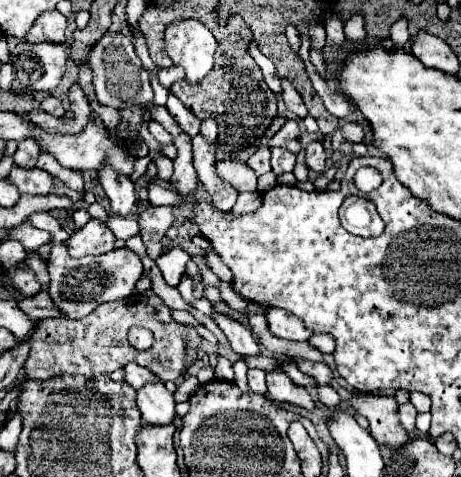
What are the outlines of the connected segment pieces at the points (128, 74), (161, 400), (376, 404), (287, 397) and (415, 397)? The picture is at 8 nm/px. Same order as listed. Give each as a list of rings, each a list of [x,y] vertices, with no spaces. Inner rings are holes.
[[[107,31],[103,39],[97,41],[97,47],[89,51],[89,67],[93,71],[93,87],[97,101],[103,105],[115,107],[129,107],[129,105],[143,105],[147,109],[145,121],[149,121],[149,107],[153,105],[153,89],[149,83],[149,71],[143,67],[139,57],[135,55],[135,47],[131,39],[123,33]]]
[[[161,381],[147,383],[137,391],[137,407],[143,425],[171,425],[175,421],[175,399]]]
[[[363,393],[355,395],[351,403],[359,415],[369,419],[369,431],[381,447],[397,453],[411,441],[411,435],[403,431],[397,419],[397,401],[393,395]]]
[[[267,373],[267,395],[273,401],[283,401],[283,403],[291,403],[297,407],[303,407],[307,411],[315,409],[315,403],[311,399],[311,395],[305,391],[305,387],[295,385],[285,373]]]
[[[417,391],[411,393],[411,403],[413,403],[413,407],[415,407],[419,413],[429,411],[429,407],[431,407],[431,399],[429,399],[427,395],[423,395],[423,393],[417,393]]]

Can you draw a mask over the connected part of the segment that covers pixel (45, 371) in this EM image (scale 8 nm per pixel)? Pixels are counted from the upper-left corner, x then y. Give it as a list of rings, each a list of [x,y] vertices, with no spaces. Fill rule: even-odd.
[[[153,289],[143,293],[133,293],[129,299],[103,303],[85,319],[39,319],[31,337],[29,337],[29,357],[25,361],[23,373],[27,379],[51,379],[57,375],[83,375],[83,377],[99,377],[109,375],[127,363],[137,363],[151,369],[159,379],[179,381],[183,369],[187,365],[187,347],[185,337],[189,333],[189,325],[177,323],[171,317],[171,309],[165,301],[155,295]],[[131,327],[147,327],[155,335],[155,343],[151,349],[139,351],[135,349],[127,333]]]

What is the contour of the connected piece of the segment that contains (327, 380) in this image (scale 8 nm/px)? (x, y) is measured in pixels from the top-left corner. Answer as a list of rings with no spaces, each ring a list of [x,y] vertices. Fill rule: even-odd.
[[[293,357],[293,361],[297,363],[299,371],[315,377],[317,383],[321,383],[321,385],[333,383],[333,371],[325,363],[313,363],[313,361],[307,361],[307,359],[301,359],[301,357]]]

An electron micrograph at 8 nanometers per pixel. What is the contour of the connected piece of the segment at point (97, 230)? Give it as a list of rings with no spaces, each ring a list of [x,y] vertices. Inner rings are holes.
[[[91,219],[85,227],[81,227],[71,235],[71,239],[67,241],[67,249],[71,257],[101,255],[111,251],[113,243],[115,243],[115,235],[111,233],[111,229],[105,223]]]

